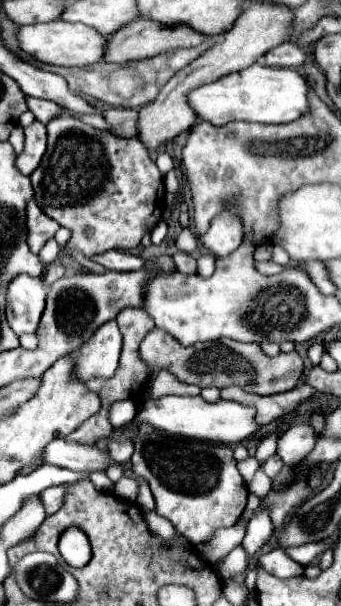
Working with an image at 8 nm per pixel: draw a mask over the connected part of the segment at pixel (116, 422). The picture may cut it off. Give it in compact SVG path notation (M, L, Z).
M119 400L119 402L111 404L109 422L113 424L115 430L129 424L133 418L135 418L135 402L133 400Z

